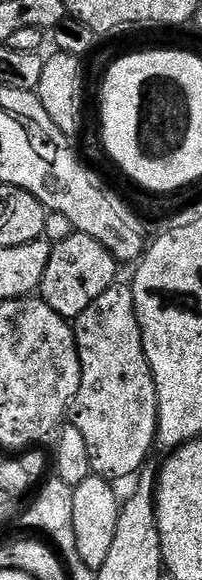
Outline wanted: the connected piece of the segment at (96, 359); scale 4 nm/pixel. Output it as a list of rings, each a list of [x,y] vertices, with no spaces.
[[[116,285],[105,289],[85,313],[74,320],[75,347],[81,361],[81,385],[73,397],[69,408],[70,426],[76,427],[89,445],[91,470],[99,478],[108,481],[127,479],[138,476],[144,470],[147,454],[156,446],[155,430],[157,429],[157,385],[149,361],[145,357],[145,345],[141,325],[137,321],[135,302],[130,286]]]

